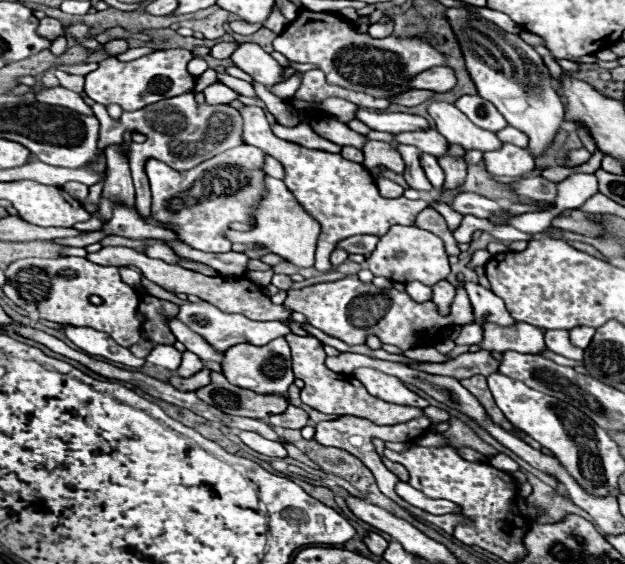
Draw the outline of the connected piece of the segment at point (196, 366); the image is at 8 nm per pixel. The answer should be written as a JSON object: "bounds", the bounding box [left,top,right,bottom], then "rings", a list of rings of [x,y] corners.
{"bounds":[176,352,204,378],"rings":[[[184,352],[184,358],[182,358],[182,364],[180,364],[180,368],[176,370],[176,374],[178,376],[182,376],[182,378],[190,378],[190,376],[194,376],[196,372],[200,372],[204,366],[202,366],[202,362],[200,362],[200,358],[196,356],[196,354],[192,354],[192,352]]]}

